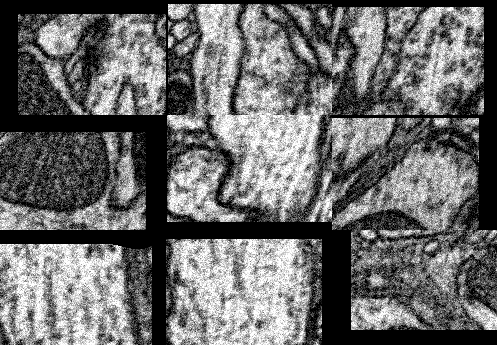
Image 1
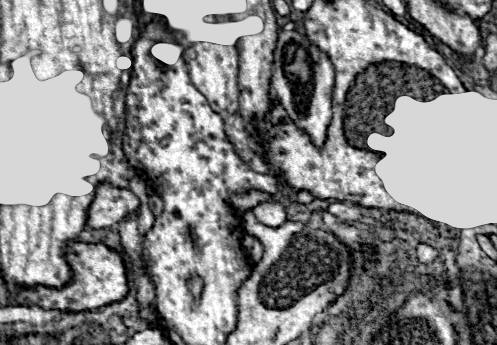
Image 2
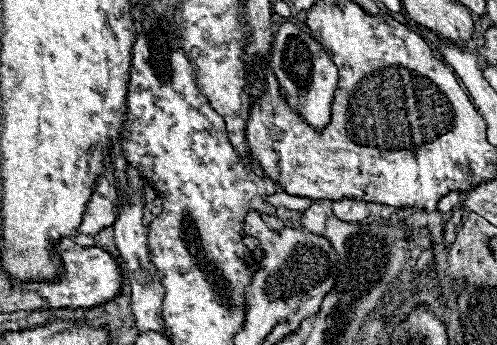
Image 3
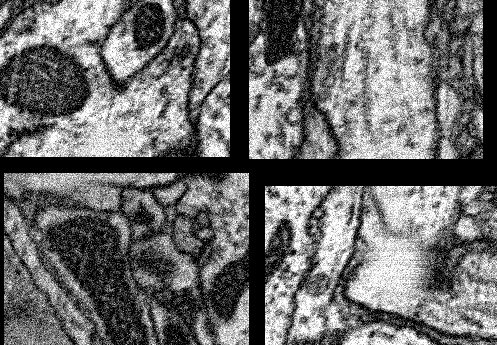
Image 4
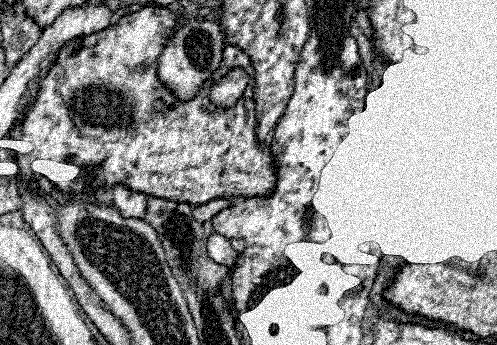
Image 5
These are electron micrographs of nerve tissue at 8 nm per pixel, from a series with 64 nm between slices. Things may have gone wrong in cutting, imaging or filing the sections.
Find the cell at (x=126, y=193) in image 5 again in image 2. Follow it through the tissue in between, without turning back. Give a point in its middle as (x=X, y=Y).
(x=345, y=213)

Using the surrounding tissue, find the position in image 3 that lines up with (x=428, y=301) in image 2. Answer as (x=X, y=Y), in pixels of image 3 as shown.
(x=428, y=301)

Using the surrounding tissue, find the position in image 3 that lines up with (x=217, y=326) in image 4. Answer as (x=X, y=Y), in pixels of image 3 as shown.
(x=238, y=338)

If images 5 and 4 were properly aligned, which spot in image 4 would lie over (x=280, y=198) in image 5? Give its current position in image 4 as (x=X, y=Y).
(x=241, y=194)

